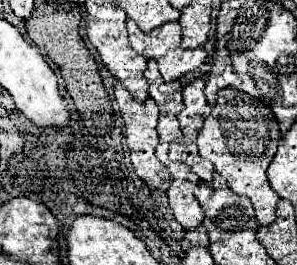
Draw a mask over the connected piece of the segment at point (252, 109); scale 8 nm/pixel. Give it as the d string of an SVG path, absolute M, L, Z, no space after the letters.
M238 89L218 91L216 105L204 119L204 125L196 139L200 157L214 163L214 169L228 181L228 187L232 191L250 197L258 225L270 225L274 221L276 203L280 201L266 179L266 169L276 153L278 141L280 127L272 109L256 97L250 97L248 93L238 93Z

